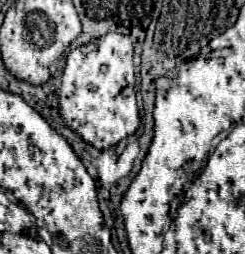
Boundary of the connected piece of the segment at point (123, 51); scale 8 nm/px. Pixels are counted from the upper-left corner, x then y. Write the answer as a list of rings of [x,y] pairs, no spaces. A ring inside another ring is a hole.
[[[107,34],[69,52],[59,90],[59,112],[65,124],[97,150],[115,146],[140,126],[135,100],[133,44],[123,34]]]

